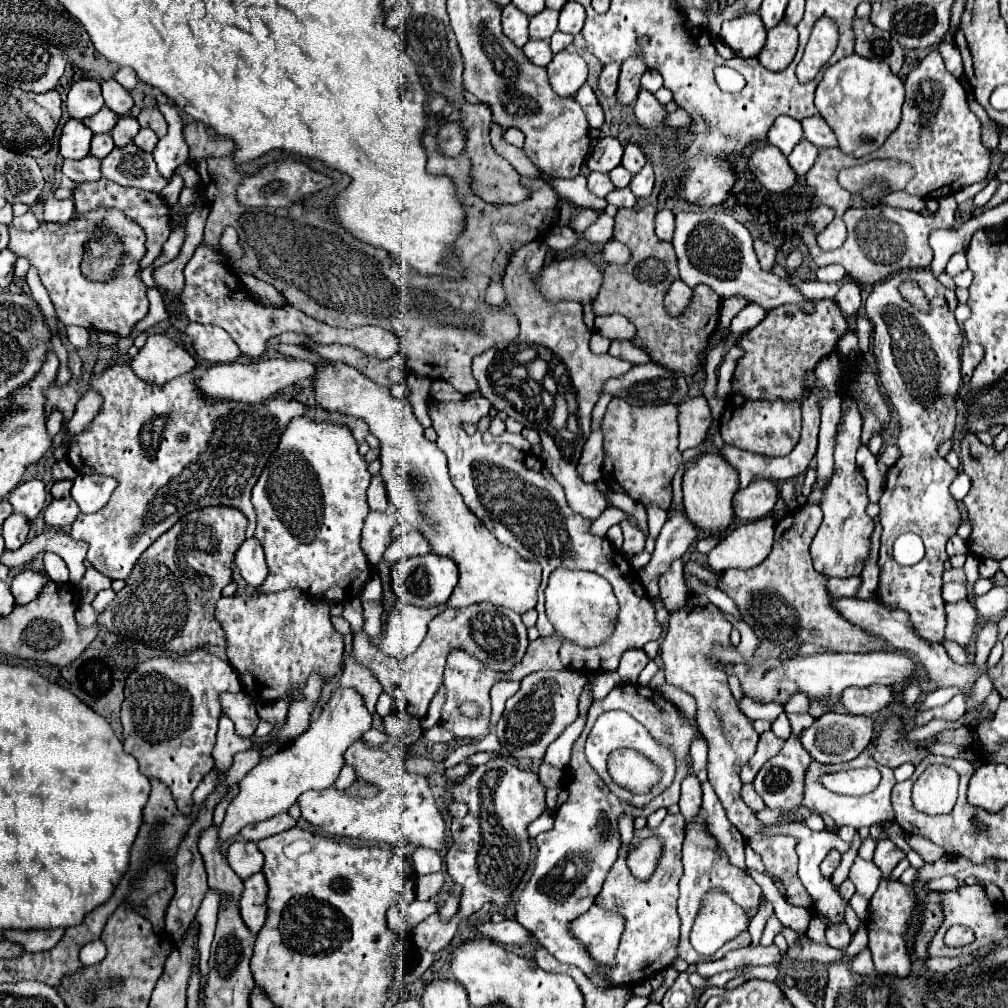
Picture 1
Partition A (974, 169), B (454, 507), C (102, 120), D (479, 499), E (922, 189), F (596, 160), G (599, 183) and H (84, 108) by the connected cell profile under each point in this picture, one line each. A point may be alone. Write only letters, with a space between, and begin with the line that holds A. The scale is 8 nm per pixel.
A E
B
C
D
F
G
H

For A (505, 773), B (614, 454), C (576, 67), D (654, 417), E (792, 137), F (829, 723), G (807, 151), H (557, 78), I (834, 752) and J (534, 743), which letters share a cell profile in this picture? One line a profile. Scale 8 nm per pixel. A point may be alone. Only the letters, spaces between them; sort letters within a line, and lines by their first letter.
A
B D
C H
E
F I
G
J

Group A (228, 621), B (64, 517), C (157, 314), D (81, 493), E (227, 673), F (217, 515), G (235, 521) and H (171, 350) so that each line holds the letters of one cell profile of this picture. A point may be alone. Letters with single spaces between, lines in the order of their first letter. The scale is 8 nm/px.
A
B
C
D
E
F G
H

